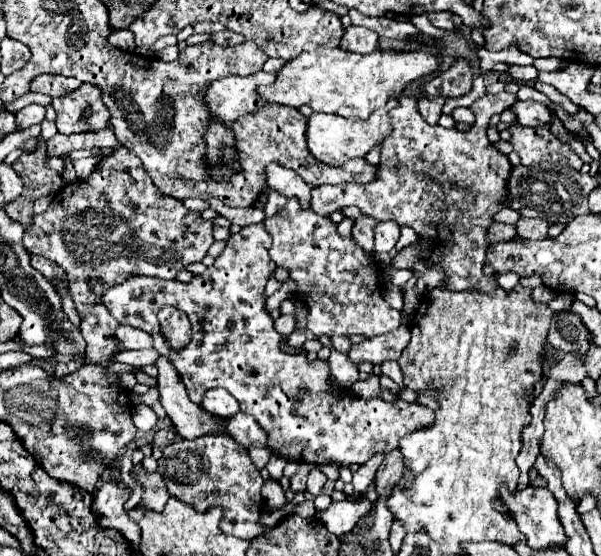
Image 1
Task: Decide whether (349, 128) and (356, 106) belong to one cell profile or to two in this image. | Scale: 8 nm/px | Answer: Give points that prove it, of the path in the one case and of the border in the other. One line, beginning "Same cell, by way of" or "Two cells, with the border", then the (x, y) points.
Two cells, with the border (314, 112), (366, 120), (376, 109), (383, 107), (390, 99), (397, 99)

